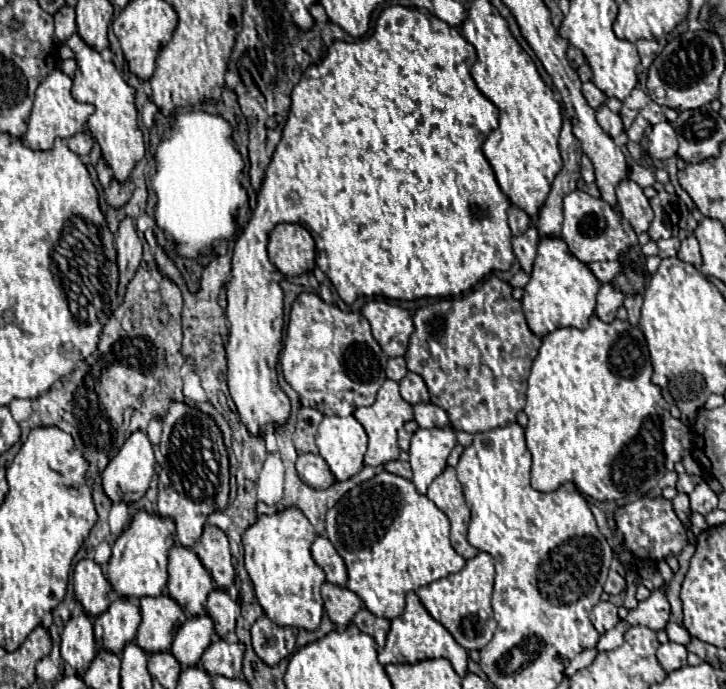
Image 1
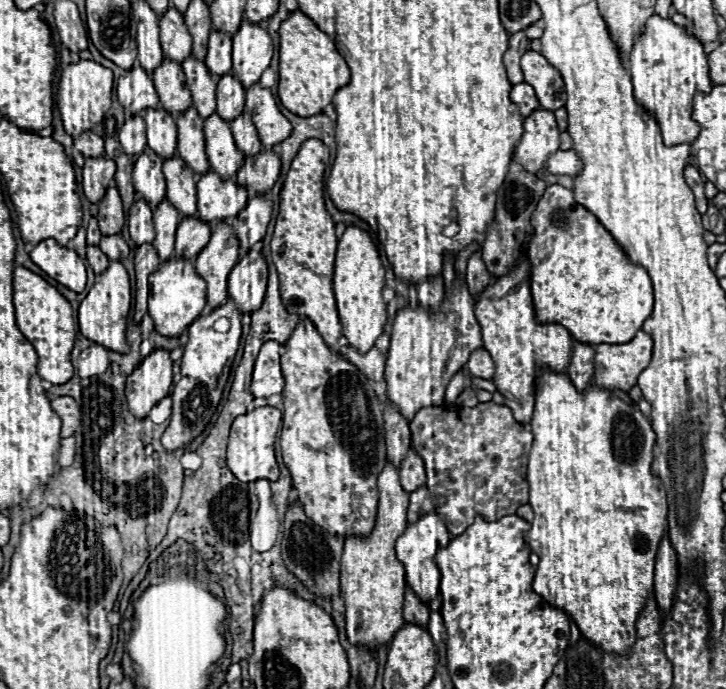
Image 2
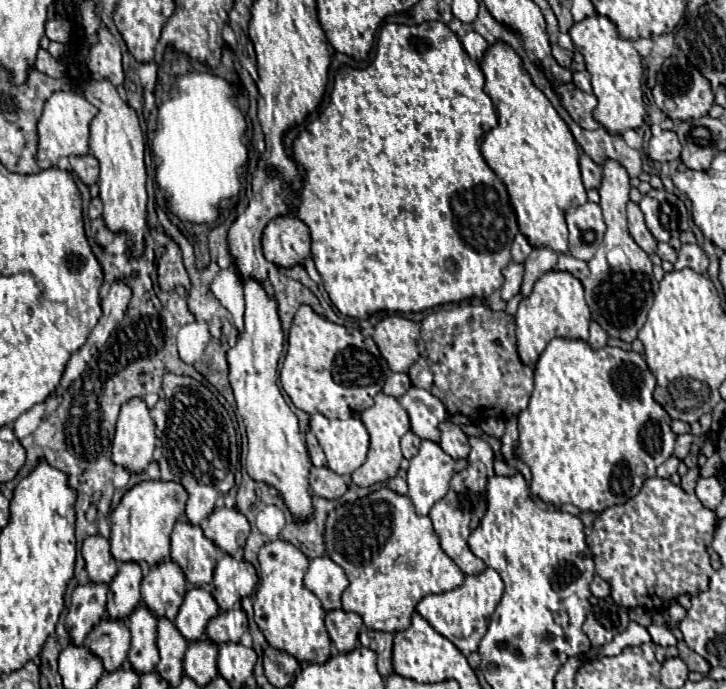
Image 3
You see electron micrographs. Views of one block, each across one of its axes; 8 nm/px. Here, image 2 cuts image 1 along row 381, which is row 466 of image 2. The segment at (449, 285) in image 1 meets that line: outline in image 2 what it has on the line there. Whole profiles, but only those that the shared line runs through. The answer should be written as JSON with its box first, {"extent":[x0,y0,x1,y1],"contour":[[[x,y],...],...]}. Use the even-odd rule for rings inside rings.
{"extent":[226,406,282,482],"contour":[[[272,406],[256,408],[254,412],[248,412],[244,416],[238,416],[232,424],[230,438],[228,438],[228,452],[226,452],[226,464],[232,470],[232,474],[242,482],[254,482],[258,478],[264,480],[278,480],[278,464],[274,456],[274,444],[278,440],[278,432],[282,428],[282,412]]]}

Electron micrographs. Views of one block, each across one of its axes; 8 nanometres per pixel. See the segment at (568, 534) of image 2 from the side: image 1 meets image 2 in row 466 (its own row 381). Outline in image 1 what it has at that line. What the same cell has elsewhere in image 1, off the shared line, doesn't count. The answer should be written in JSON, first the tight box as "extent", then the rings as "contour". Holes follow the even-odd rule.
{"extent":[524,316,692,500],"contour":[[[598,316],[590,318],[588,328],[578,330],[578,328],[558,328],[542,338],[542,346],[538,350],[538,356],[532,362],[530,378],[528,378],[528,392],[526,392],[526,408],[524,412],[528,414],[528,426],[526,426],[526,446],[532,454],[532,470],[530,470],[530,482],[532,488],[540,492],[552,492],[564,482],[574,482],[578,492],[584,496],[590,496],[594,500],[638,500],[646,496],[652,488],[658,486],[658,480],[666,474],[666,466],[670,462],[670,470],[674,470],[674,464],[684,458],[686,452],[692,450],[692,432],[686,424],[670,416],[668,404],[662,398],[662,392],[656,384],[652,384],[652,362],[650,354],[646,348],[644,334],[638,326],[632,326],[628,320],[612,320],[610,324],[602,322]]]}

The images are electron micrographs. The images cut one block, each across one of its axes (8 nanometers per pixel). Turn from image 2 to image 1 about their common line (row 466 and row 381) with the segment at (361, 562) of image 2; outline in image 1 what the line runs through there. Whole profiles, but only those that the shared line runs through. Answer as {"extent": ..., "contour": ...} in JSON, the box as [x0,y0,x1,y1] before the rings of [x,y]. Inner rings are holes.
{"extent":[354,380,414,466],"contour":[[[386,380],[376,394],[376,402],[368,408],[356,408],[354,418],[364,426],[366,434],[368,434],[368,450],[366,450],[366,456],[364,456],[364,464],[382,466],[390,460],[398,460],[400,448],[398,448],[398,440],[396,440],[396,430],[400,430],[404,426],[404,422],[414,418],[412,406],[400,396],[398,382]]]}

